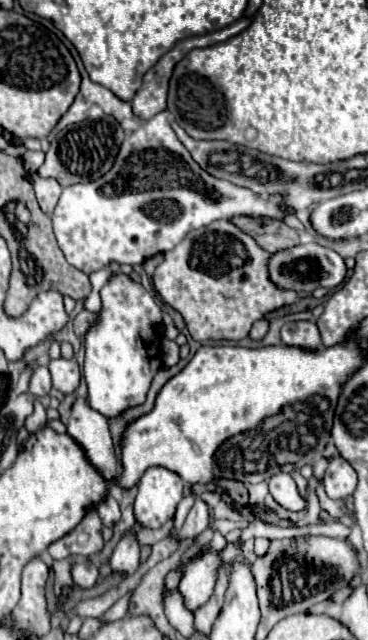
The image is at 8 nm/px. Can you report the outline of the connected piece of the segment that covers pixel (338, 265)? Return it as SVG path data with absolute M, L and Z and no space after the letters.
M307 243L307 245L295 245L283 251L277 251L267 261L267 271L271 283L275 283L279 289L295 291L299 297L309 297L317 287L335 289L343 283L347 275L347 267L341 255L337 255L333 249L321 247L319 243Z

